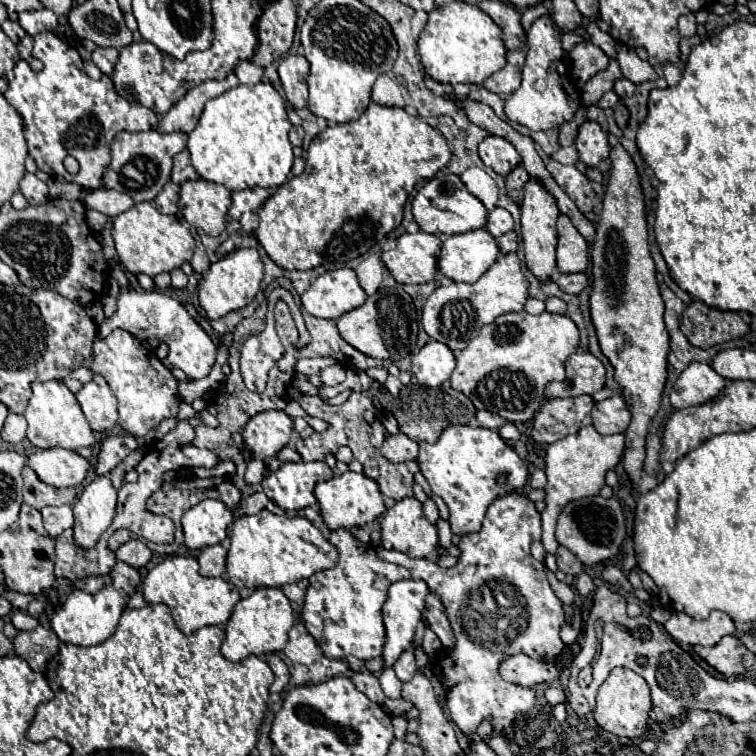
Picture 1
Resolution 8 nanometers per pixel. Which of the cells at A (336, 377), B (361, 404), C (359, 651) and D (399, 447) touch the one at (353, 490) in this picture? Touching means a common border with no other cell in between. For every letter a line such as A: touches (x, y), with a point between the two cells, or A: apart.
A: apart
B: touches (375, 483)
C: touches (342, 527)
D: apart

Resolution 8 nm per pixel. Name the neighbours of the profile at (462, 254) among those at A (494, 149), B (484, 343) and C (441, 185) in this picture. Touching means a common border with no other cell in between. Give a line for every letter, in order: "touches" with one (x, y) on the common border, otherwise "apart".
A: apart
B: apart
C: touches (463, 233)

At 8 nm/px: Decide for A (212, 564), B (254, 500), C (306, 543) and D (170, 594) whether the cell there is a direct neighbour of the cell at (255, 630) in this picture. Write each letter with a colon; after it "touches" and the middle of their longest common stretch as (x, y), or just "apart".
A: apart
B: apart
C: touches (265, 586)
D: touches (231, 612)

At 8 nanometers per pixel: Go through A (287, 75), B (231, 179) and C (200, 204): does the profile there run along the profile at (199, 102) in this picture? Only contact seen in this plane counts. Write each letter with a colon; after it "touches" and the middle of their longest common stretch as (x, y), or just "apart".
A: apart
B: touches (207, 102)
C: apart

